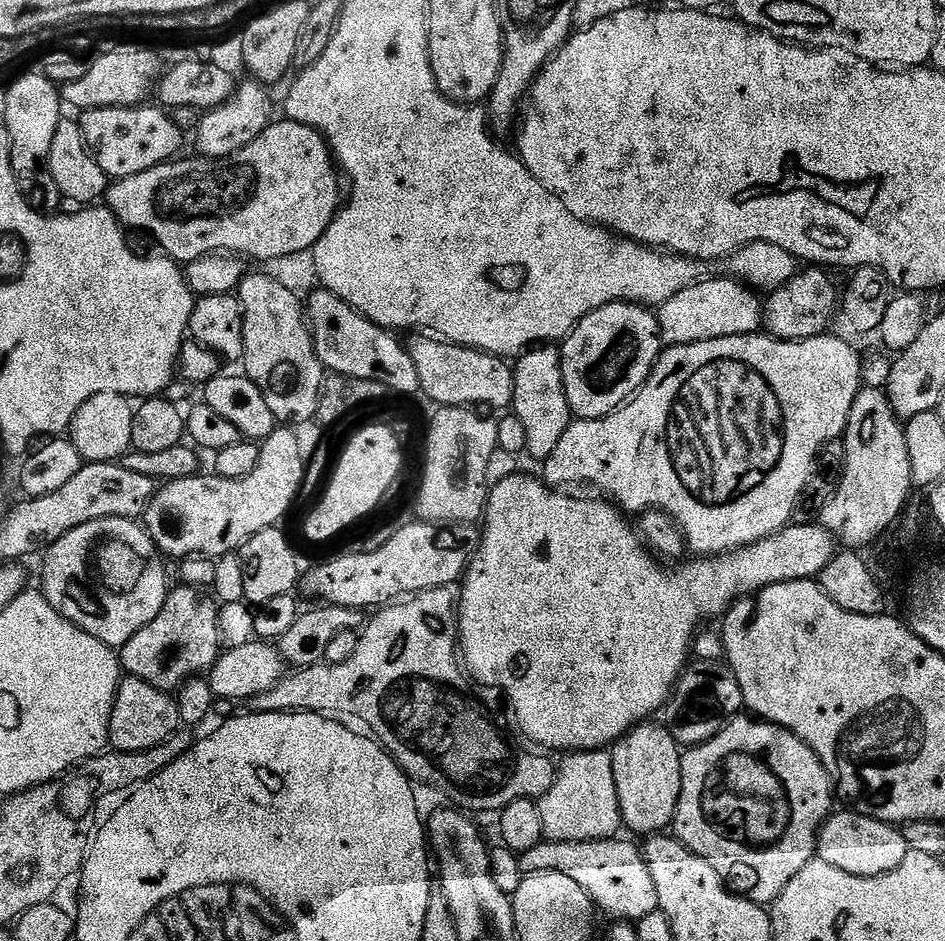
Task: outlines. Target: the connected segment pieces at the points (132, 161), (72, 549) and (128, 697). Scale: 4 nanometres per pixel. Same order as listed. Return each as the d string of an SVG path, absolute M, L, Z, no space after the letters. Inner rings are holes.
M163 107L148 108L90 108L79 117L78 123L93 158L113 181L142 174L159 164L181 155L185 133L174 126L171 115Z
M102 518L94 522L86 522L70 534L58 538L43 553L44 559L44 597L74 626L86 630L94 638L98 638L113 650L123 648L142 626L154 622L162 610L170 591L168 572L164 569L165 561L157 550L155 542L150 538L148 529L143 523L126 518Z
M125 675L114 698L108 727L108 743L117 752L145 752L172 739L177 735L181 724L179 706L169 693L138 678Z

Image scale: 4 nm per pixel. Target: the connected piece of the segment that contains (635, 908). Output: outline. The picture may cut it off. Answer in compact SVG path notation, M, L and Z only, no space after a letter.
M545 839L532 849L519 853L520 869L530 872L557 872L566 874L591 898L593 905L600 908L616 922L635 922L646 918L646 914L657 911L658 890L650 878L650 870L644 855L628 840L591 840L590 842L558 842Z

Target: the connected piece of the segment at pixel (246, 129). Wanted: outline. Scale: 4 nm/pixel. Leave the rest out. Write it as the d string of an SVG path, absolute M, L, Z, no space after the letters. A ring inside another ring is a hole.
M248 78L245 81L245 84L237 83L236 91L228 99L228 103L207 109L201 115L198 126L194 129L196 148L200 151L197 153L201 157L221 161L225 156L233 156L238 150L250 146L250 142L254 142L254 138L258 138L258 134L268 128L273 119L269 89L258 80Z

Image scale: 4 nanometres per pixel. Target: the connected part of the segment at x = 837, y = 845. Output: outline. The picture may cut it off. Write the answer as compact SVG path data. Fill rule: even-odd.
M851 810L833 811L816 835L816 856L838 870L855 876L881 876L902 866L908 847L900 828Z

